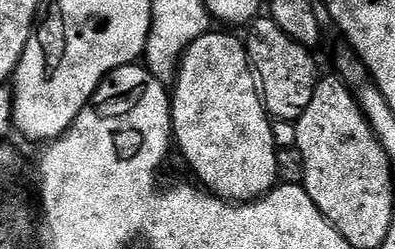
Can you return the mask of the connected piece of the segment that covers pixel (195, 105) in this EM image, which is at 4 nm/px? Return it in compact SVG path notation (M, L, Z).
M212 30L206 32L201 38L197 38L191 45L183 52L183 58L179 61L177 75L173 81L173 91L170 93L171 98L171 130L173 133L174 143L177 145L177 152L187 159L189 167L195 171L194 179L206 191L232 202L250 202L259 199L261 196L266 196L272 188L280 183L279 177L279 156L275 153L275 132L271 129L273 125L272 117L267 115L267 110L263 106L263 97L257 91L257 81L255 73L251 64L247 61L247 50L242 39L239 40L235 36L230 36L227 32L218 32Z

